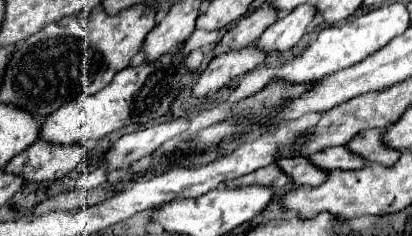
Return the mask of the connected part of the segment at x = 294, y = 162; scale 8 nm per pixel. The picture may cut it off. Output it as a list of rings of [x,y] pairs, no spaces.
[[[291,156],[291,158],[283,158],[275,162],[289,178],[295,186],[319,186],[325,178],[327,172],[319,172],[319,168],[315,168],[305,156]]]

